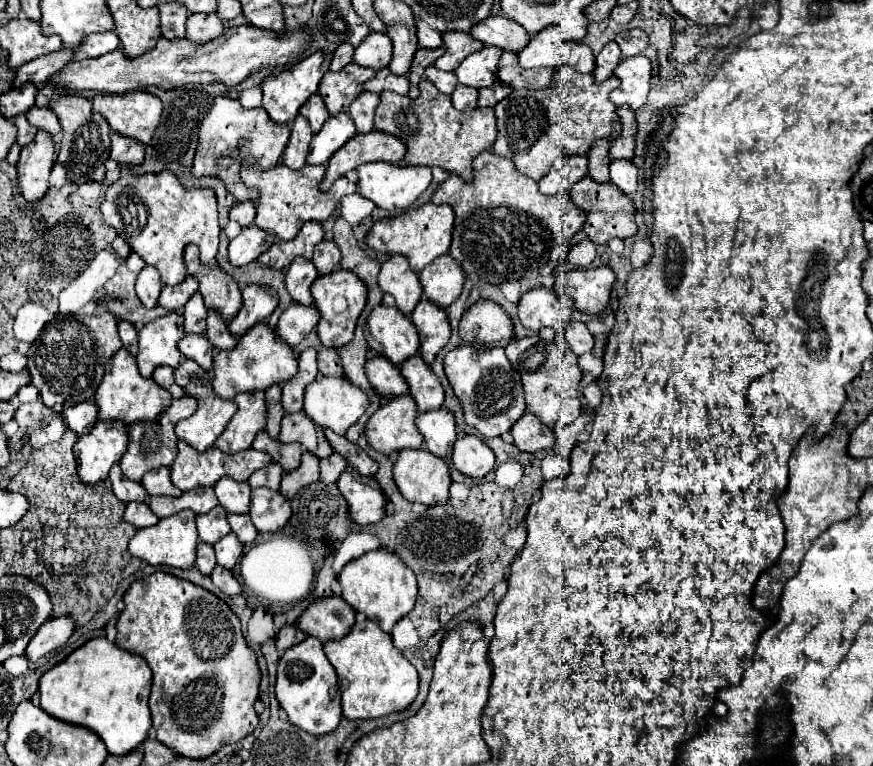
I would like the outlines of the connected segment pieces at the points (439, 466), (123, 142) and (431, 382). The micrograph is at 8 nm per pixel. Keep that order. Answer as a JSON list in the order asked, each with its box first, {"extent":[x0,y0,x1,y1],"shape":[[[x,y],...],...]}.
[{"extent":[394,449,452,507],"shape":[[[404,449],[398,453],[394,481],[406,501],[428,507],[446,503],[448,487],[452,485],[444,459],[422,449]]]},{"extent":[110,133,144,165],"shape":[[[112,133],[110,157],[120,165],[140,165],[144,161],[144,145],[132,141],[130,137],[120,137],[120,133]]]},{"extent":[400,353,444,413],"shape":[[[418,353],[412,355],[410,359],[406,359],[400,365],[400,371],[410,387],[410,395],[414,397],[420,413],[442,407],[444,389],[442,389],[438,377],[434,375],[434,371],[430,369],[430,365],[426,365]]]}]

